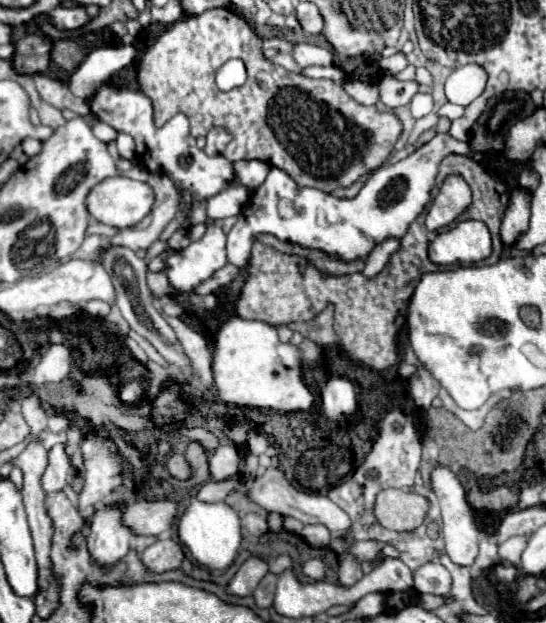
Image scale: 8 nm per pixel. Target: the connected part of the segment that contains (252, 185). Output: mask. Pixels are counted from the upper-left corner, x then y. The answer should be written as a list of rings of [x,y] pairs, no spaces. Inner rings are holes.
[[[238,160],[232,162],[236,168],[236,180],[232,184],[236,186],[246,186],[248,190],[256,190],[268,176],[270,164],[264,164],[262,160]]]

